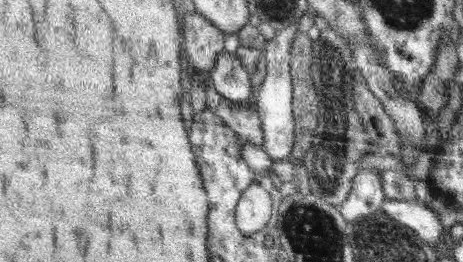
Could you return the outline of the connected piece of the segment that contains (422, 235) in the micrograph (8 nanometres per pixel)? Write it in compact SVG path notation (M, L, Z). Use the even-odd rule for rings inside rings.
M386 199L381 205L381 211L408 227L420 241L436 245L440 243L445 229L441 224L440 215L427 205L416 199Z

